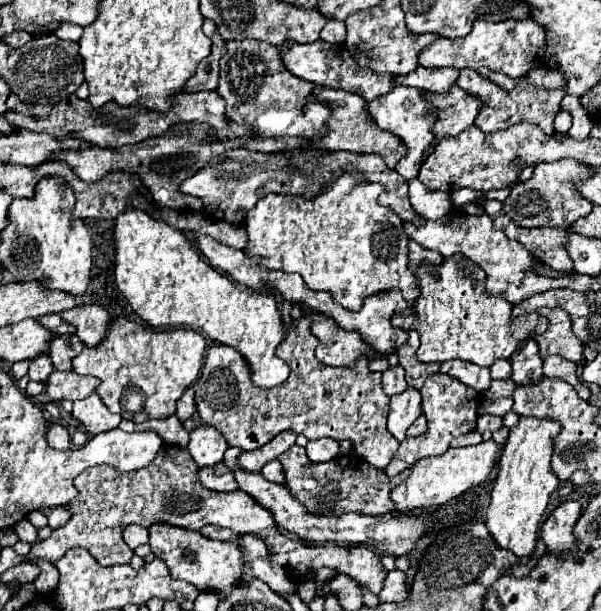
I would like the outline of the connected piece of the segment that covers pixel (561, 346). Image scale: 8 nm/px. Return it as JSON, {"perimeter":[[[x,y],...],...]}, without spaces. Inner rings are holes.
{"perimeter":[[[542,308],[538,310],[548,318],[548,330],[534,340],[540,346],[540,356],[546,358],[550,354],[558,354],[566,360],[580,362],[582,358],[582,342],[572,332],[572,322],[566,310],[562,308]]]}

